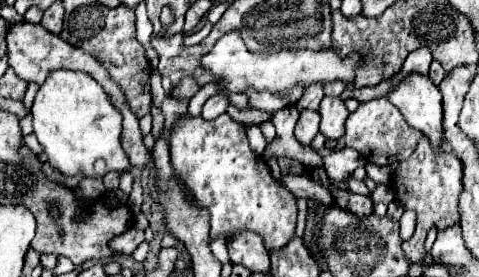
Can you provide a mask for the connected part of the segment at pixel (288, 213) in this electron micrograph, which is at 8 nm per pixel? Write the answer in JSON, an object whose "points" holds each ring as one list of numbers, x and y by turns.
{"points":[[228,113,206,121,202,117,180,117,170,131,170,161,174,173,186,183,194,195,194,203,210,211,210,237,232,237,248,229,264,237,266,249,284,247,296,229,296,199,278,185,266,161,252,153,246,129]]}

